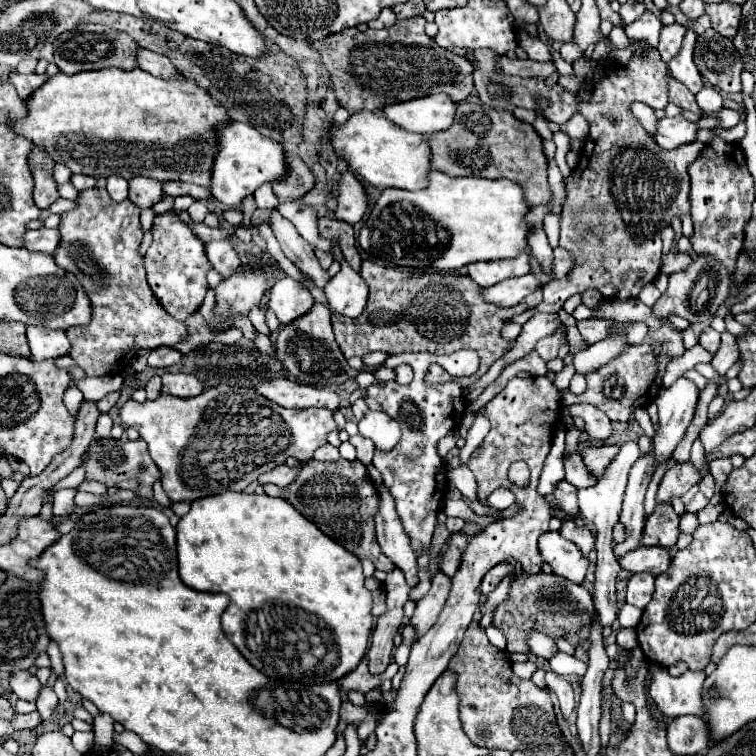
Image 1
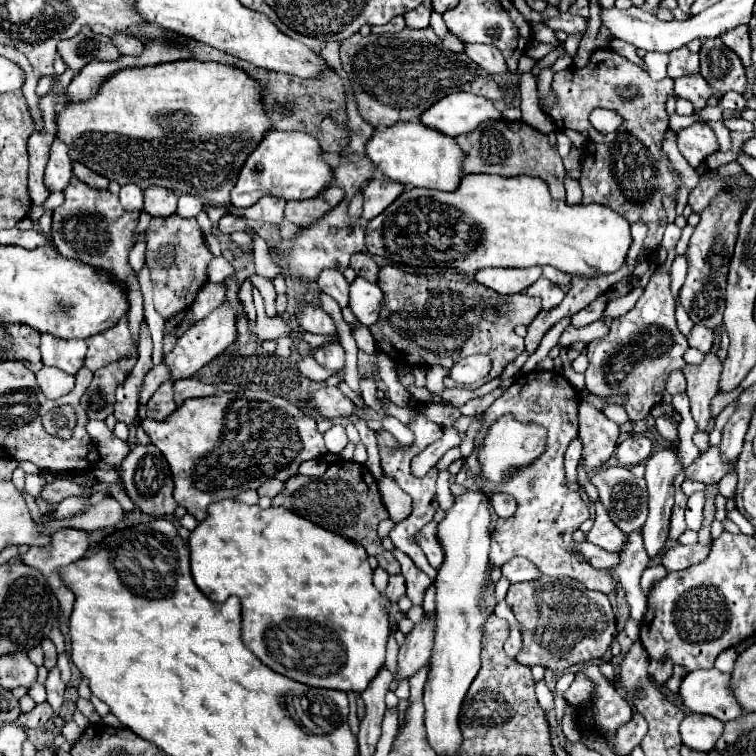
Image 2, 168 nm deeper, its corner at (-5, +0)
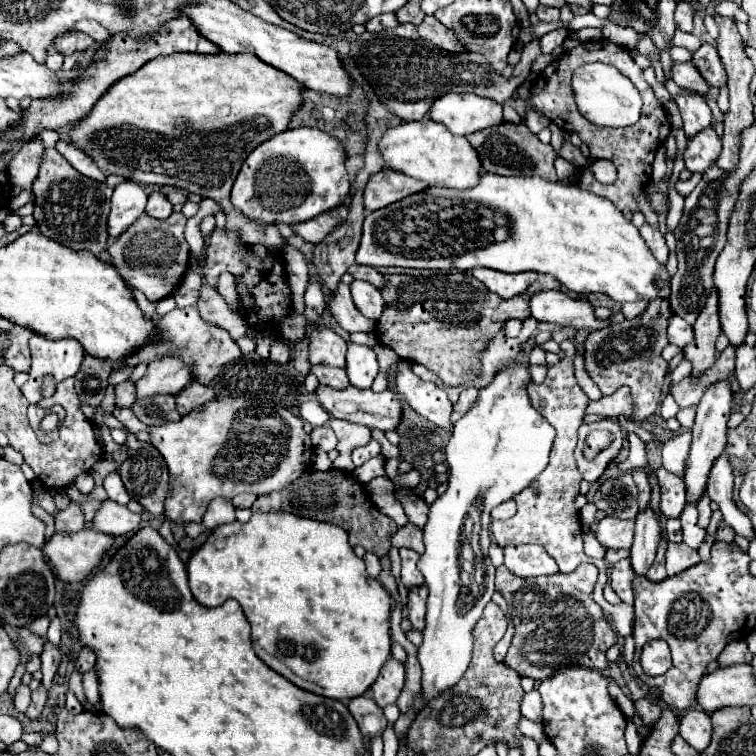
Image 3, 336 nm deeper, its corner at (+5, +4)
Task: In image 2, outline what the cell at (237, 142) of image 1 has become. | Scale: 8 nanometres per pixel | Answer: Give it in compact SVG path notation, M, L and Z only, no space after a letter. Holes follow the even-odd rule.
M270 131L256 145L254 153L246 159L238 173L238 181L230 191L230 203L234 207L250 207L262 195L276 195L280 199L310 199L320 195L332 181L330 167L322 161L322 149L308 133L284 133Z

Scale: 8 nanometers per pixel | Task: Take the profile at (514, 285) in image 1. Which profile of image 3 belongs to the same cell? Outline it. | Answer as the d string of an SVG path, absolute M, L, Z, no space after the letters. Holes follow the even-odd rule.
M540 291L530 299L532 317L536 321L556 323L562 327L572 327L578 331L600 331L610 325L610 321L598 321L590 301L572 299L564 291Z

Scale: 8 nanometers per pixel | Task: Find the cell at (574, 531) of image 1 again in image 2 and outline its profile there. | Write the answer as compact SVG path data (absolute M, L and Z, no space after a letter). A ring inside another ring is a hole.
M594 501L594 525L586 533L586 541L606 549L606 551L620 551L628 539L626 533L622 533L612 519L608 517L604 505L600 501Z

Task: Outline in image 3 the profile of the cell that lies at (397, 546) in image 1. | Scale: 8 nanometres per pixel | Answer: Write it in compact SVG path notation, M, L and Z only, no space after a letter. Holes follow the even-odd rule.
M416 587L408 591L408 619L412 621L412 627L416 631L424 631L424 617L426 617L426 597L428 589L426 587Z

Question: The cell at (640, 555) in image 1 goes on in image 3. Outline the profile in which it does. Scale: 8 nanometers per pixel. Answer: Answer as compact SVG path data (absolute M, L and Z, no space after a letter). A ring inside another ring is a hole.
M668 543L668 553L666 553L668 575L682 573L684 569L690 569L692 565L698 565L698 563L700 563L698 551L690 549L684 543Z

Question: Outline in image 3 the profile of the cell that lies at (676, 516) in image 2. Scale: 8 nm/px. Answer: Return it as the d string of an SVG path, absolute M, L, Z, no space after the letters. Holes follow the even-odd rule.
M660 467L656 471L656 475L660 481L660 489L662 489L660 511L666 517L678 517L686 505L686 489L684 489L682 477L666 471L664 467Z

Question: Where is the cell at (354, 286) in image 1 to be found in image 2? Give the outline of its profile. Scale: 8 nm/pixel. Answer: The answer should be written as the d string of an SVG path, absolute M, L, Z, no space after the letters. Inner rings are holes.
M356 277L350 283L350 301L348 307L364 325L372 325L378 321L378 313L382 309L382 291L376 283L370 283L362 277Z

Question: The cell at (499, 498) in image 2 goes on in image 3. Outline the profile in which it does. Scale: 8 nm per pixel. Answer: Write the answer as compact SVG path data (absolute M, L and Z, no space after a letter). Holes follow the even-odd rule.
M504 501L498 507L492 509L492 519L510 519L516 513L516 503L514 501Z

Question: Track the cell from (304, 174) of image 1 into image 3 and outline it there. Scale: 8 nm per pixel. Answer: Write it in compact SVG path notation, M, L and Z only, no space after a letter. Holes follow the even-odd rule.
M342 205L342 207L336 207L332 211L326 211L326 213L318 215L318 217L314 217L312 221L294 225L292 229L302 239L318 245L320 241L324 241L324 237L328 233L332 233L332 229L336 229L336 225L342 225L346 221L346 215L348 215L348 209L344 209L344 205Z

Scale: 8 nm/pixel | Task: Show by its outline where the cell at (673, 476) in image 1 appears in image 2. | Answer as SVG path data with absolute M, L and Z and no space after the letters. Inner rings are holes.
M718 445L710 447L708 451L700 453L700 457L696 461L692 461L692 465L686 467L686 479L692 481L700 481L700 483L718 483L730 469L734 469L734 463L726 463L722 461L722 451L718 449Z

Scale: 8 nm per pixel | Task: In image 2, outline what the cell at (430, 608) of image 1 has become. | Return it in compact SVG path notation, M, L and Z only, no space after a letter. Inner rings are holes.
M436 613L432 617L424 615L424 619L416 623L414 629L406 635L406 641L400 647L398 655L400 671L396 679L412 677L430 659L434 647L434 625L436 625Z

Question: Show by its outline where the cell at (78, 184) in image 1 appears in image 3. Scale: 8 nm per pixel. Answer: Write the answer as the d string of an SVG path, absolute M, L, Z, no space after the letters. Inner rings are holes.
M58 141L58 143L56 143L56 149L64 155L64 159L66 159L68 163L72 163L72 167L74 167L78 173L82 173L82 175L86 175L86 177L90 177L90 179L96 179L96 181L104 181L104 179L106 179L106 175L98 169L98 165L96 165L82 149L74 147L72 143L68 143L68 141Z

